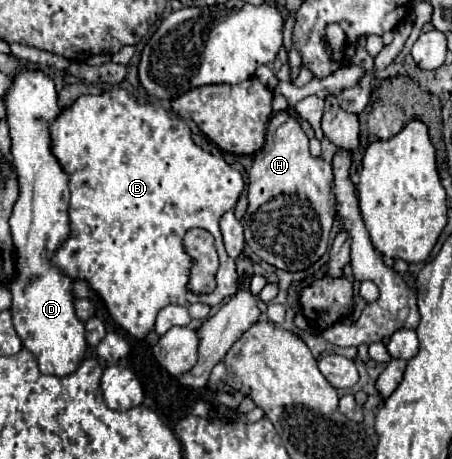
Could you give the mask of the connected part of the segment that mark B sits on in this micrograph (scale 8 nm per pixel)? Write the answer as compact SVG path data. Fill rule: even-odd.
M111 88L107 90L105 94L101 96L81 96L77 98L69 108L65 108L57 120L53 122L51 126L51 140L53 140L53 154L57 156L59 164L63 166L63 170L69 174L69 188L71 188L71 202L69 202L69 220L71 220L71 236L69 240L63 242L63 246L55 252L53 256L53 264L57 268L61 268L65 274L69 274L71 278L75 280L85 280L89 282L89 286L103 298L107 310L111 312L113 320L123 328L127 330L131 336L135 338L145 338L149 332L153 332L153 324L155 324L155 316L161 308L169 306L169 304L179 304L179 306L185 306L189 308L191 304L195 302L203 302L203 304L209 304L209 306L215 306L219 304L221 300L233 296L237 292L237 270L235 270L235 260L231 260L223 248L223 240L221 240L221 232L219 232L219 218L223 216L223 212L235 208L237 204L237 198L243 190L243 176L233 170L223 158L215 158L213 154L201 150L193 138L191 138L191 130L189 126L177 118L177 116L171 116L163 106L159 104L139 104L127 90L123 88ZM189 228L205 228L213 234L215 242L217 242L217 254L219 254L219 286L215 292L211 292L209 296L195 296L191 292L185 290L185 284L187 284L187 274L189 274L189 266L191 266L191 258L185 254L183 250L183 236Z

